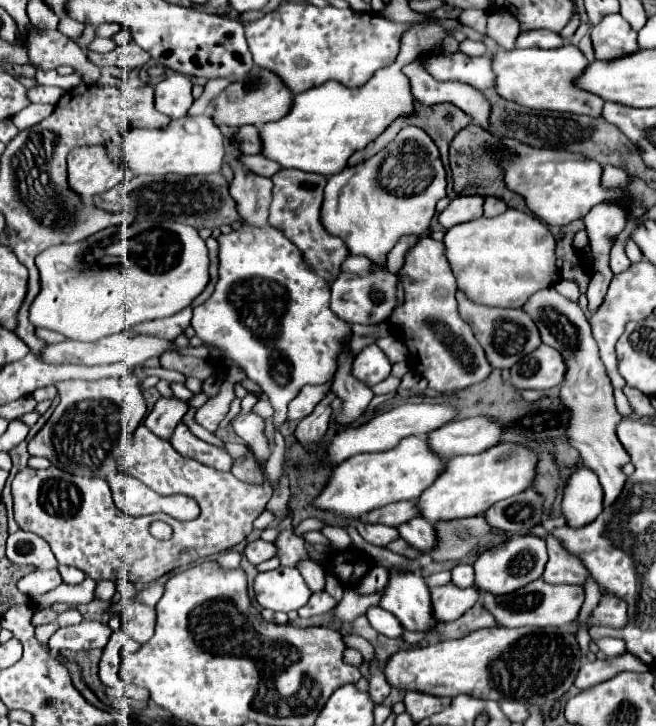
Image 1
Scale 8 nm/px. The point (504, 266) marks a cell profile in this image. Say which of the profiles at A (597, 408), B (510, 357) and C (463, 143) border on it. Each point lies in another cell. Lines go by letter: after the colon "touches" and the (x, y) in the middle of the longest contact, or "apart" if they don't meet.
A: touches (536, 292)
B: touches (485, 304)
C: touches (518, 209)

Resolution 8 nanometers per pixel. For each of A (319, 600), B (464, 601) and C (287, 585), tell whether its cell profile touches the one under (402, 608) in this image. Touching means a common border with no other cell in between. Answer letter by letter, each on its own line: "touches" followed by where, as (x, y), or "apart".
A: apart
B: touches (432, 608)
C: apart

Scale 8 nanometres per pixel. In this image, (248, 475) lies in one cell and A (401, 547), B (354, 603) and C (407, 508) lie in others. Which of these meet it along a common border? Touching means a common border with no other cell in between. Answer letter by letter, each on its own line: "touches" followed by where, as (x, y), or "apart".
A: apart
B: apart
C: apart

